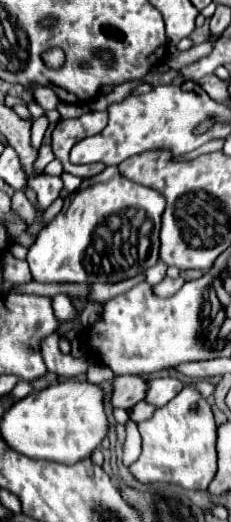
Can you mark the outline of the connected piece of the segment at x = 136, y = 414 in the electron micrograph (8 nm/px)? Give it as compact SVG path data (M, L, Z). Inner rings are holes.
M142 400L130 410L130 419L136 423L148 420L153 416L156 407Z

